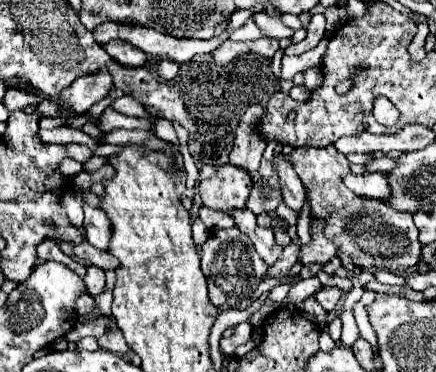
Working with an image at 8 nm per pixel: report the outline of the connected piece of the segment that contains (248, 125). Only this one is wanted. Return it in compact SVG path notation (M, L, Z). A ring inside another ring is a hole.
M250 105L246 109L236 129L234 147L230 151L230 165L240 165L240 169L248 169L248 173L252 173L252 181L260 177L260 161L266 149L264 141L256 135L256 129L254 129L262 113L264 113L262 105Z

